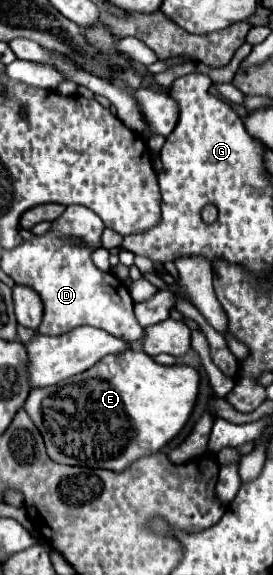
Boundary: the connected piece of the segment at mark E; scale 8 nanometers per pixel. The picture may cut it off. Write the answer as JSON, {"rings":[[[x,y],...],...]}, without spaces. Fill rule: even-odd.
{"rings":[[[127,350],[117,356],[105,356],[87,372],[71,376],[71,380],[63,380],[63,384],[53,384],[51,388],[35,388],[23,408],[43,434],[47,454],[55,462],[123,472],[137,458],[161,452],[161,448],[185,428],[199,396],[199,382],[201,376],[193,366],[161,366],[145,352]]]}

